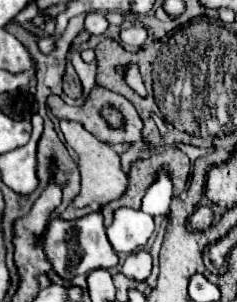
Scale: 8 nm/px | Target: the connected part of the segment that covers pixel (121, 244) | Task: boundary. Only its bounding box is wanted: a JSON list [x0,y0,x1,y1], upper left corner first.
[106,208,154,252]

